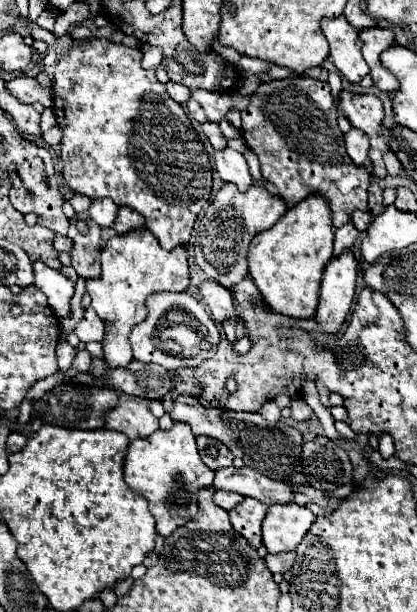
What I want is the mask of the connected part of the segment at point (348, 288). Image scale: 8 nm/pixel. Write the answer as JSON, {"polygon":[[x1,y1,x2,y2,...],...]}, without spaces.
{"polygon":[[344,250,340,256,332,256,324,268,320,304,316,318,322,324,322,332,334,334,346,320,350,304,354,300,358,276,358,260,352,250]]}

